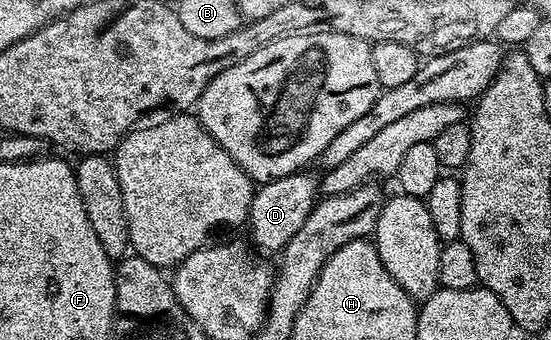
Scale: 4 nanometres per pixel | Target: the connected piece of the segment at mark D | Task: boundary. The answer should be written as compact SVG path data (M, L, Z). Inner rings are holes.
M299 170L291 176L267 180L257 185L250 207L248 229L250 228L250 236L260 251L281 253L292 234L304 226L304 218L308 218L320 196L319 181L313 180L308 173L309 171Z

